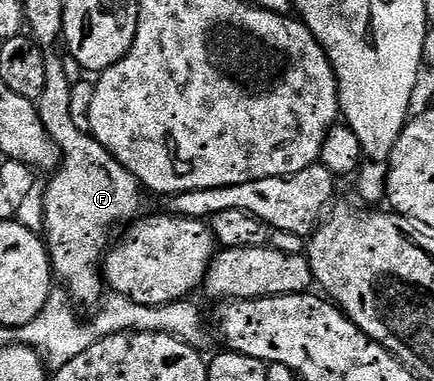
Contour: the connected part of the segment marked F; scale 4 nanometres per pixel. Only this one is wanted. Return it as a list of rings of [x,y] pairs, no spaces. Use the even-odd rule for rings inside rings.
[[[52,52],[46,53],[47,81],[43,84],[43,96],[37,98],[37,111],[39,120],[43,120],[43,128],[47,130],[47,136],[57,147],[59,165],[52,171],[49,183],[45,186],[45,199],[41,202],[41,210],[45,213],[45,230],[43,229],[43,241],[49,252],[49,264],[53,267],[53,277],[59,283],[60,289],[69,295],[74,307],[90,306],[96,308],[101,305],[103,295],[107,290],[107,283],[103,277],[103,255],[110,249],[109,237],[116,226],[124,227],[134,220],[142,217],[141,194],[143,187],[137,178],[123,168],[95,140],[88,130],[80,130],[75,125],[75,119],[71,117],[71,92],[74,79],[69,78],[61,58]]]

